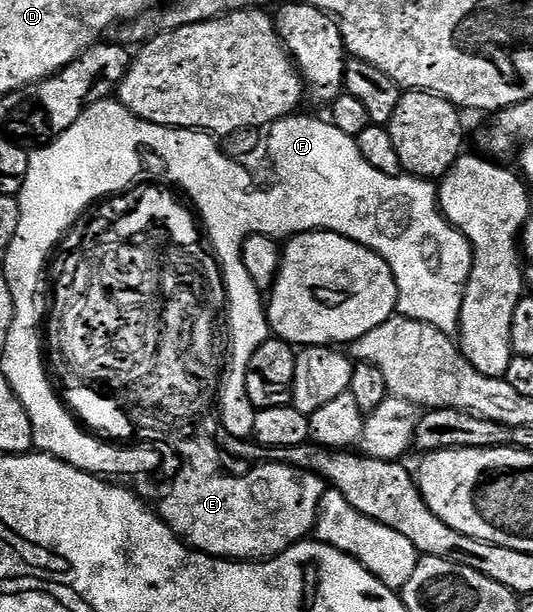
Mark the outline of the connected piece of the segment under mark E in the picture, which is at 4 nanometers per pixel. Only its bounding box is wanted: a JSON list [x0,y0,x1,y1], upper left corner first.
[161,447,327,563]

